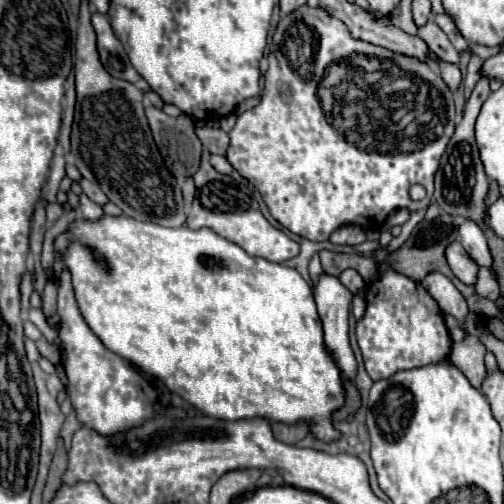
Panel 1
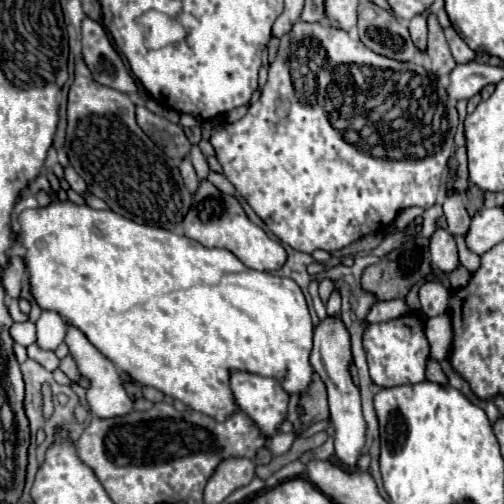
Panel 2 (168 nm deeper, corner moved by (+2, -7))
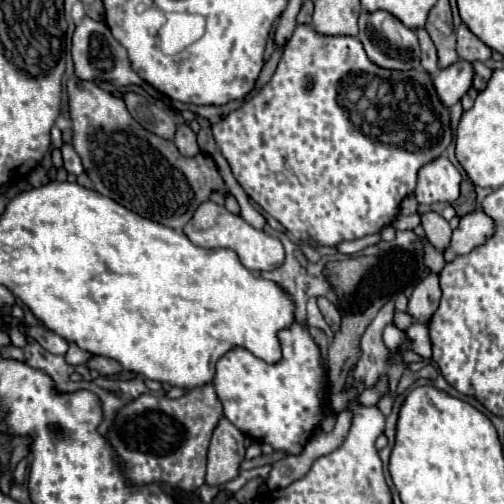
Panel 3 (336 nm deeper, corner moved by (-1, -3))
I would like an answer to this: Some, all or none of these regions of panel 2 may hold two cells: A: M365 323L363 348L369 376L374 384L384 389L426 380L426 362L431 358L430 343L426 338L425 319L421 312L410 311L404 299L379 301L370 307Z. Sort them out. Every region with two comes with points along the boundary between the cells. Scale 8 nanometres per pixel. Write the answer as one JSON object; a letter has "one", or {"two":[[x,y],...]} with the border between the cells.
{"A":{"two":[[409,310],[395,318],[367,323]]}}

